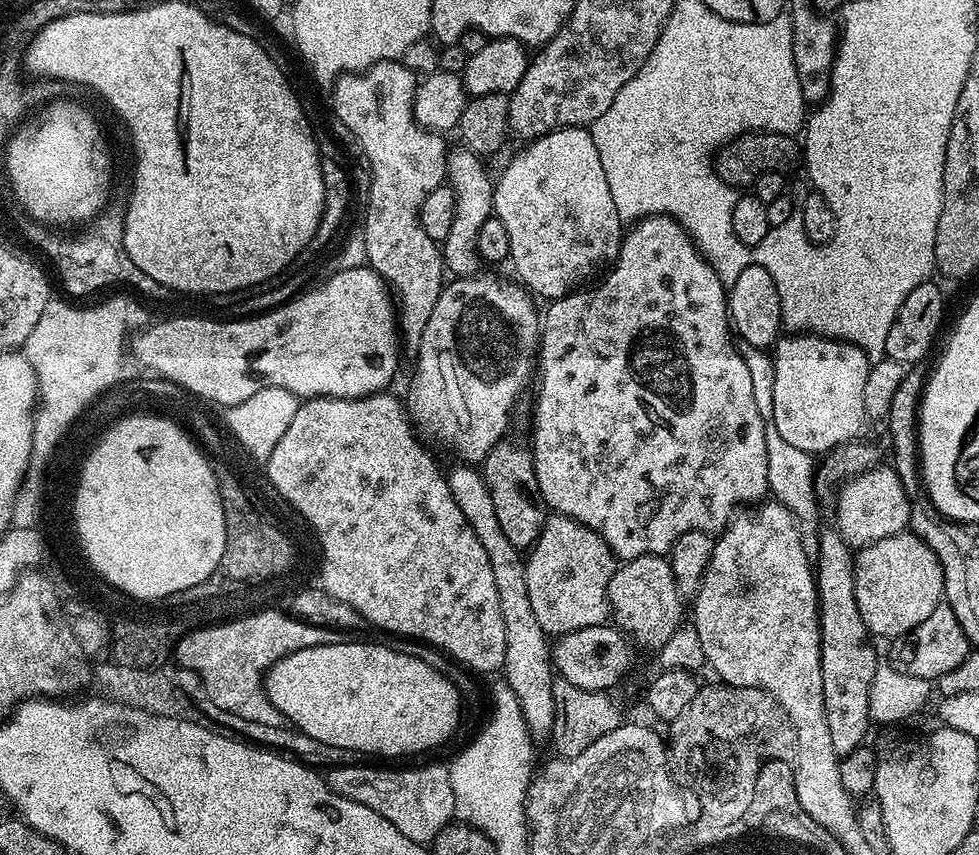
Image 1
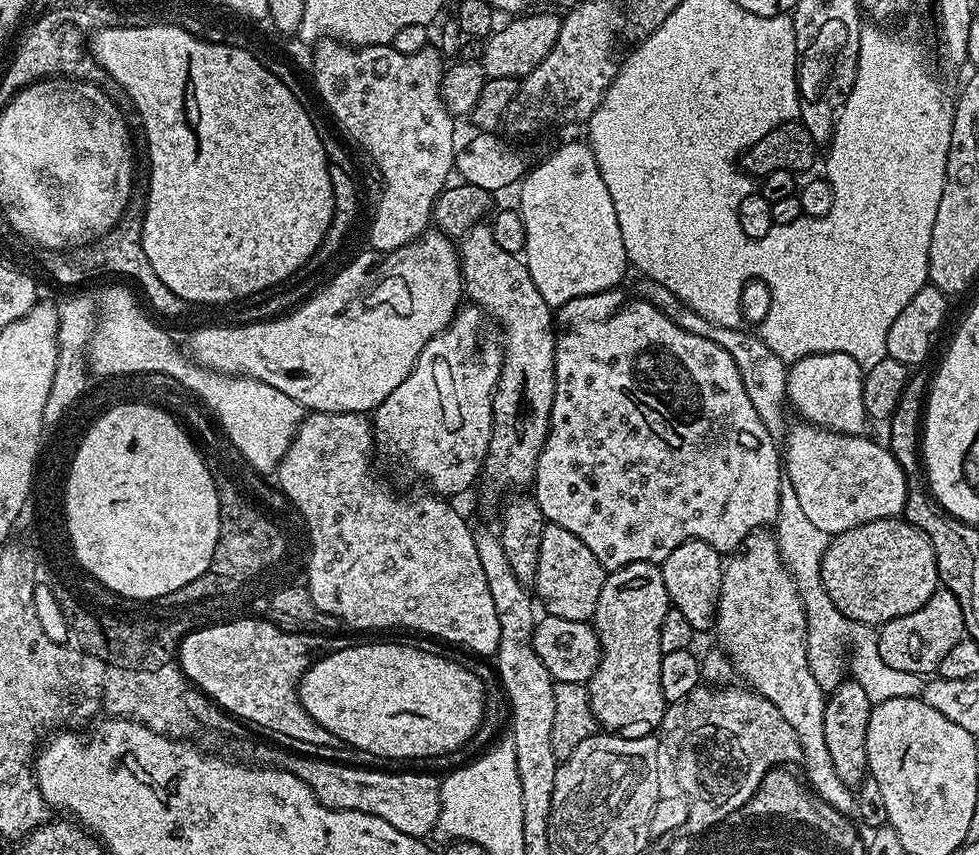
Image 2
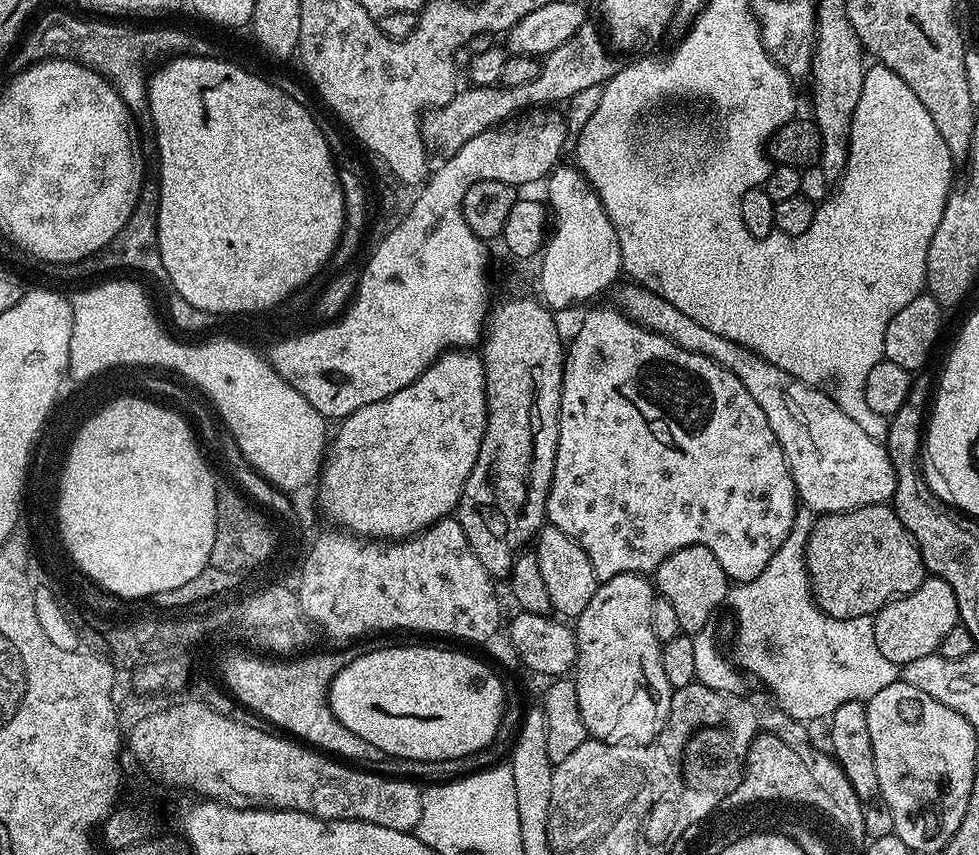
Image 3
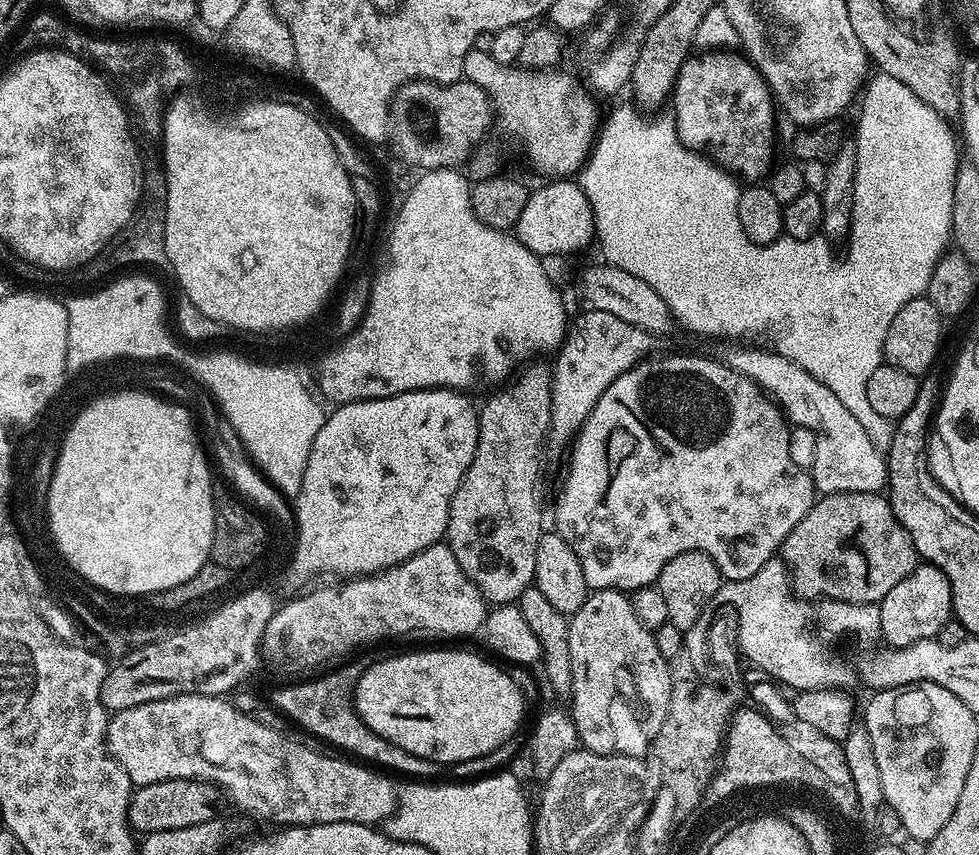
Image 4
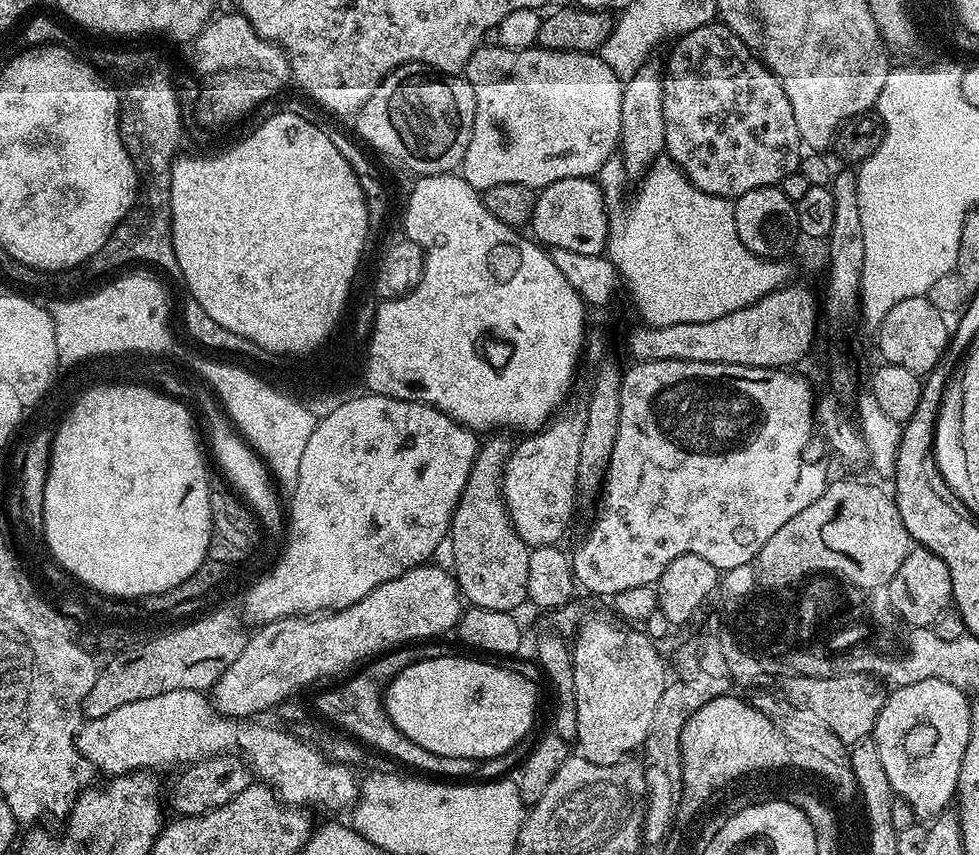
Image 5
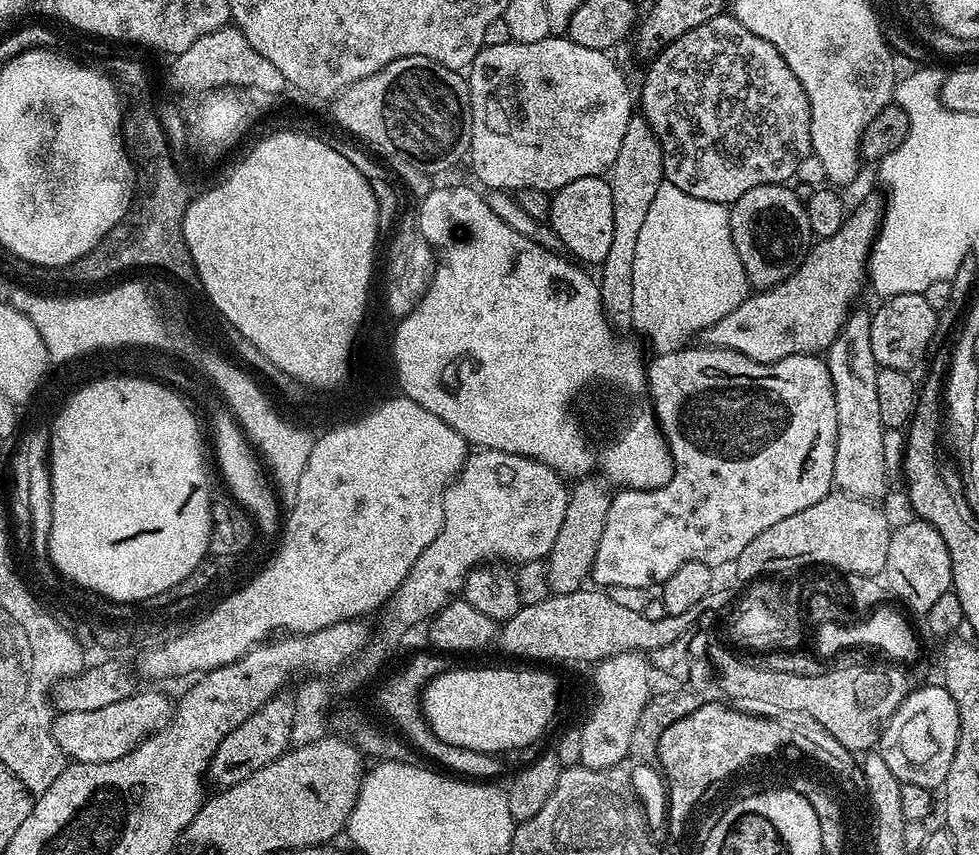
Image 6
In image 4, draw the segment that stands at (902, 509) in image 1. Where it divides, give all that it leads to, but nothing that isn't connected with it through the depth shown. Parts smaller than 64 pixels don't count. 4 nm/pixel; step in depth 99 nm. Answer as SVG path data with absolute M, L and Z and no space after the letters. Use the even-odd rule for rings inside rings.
M599 263L590 265L580 276L580 296L584 299L583 307L603 310L606 314L615 314L617 318L622 318L622 322L630 322L657 338L670 335L672 328L677 327L677 323L672 316L670 306L662 302L661 296L647 282L642 282L642 278L634 278L634 274L622 270L618 265ZM744 342L717 344L720 345L714 352L715 359L727 364L730 370L750 378L763 392L768 393L795 427L797 424L820 435L824 452L814 453L810 463L812 485L817 493L829 496L839 492L880 492L887 485L888 461L885 453L870 442L862 422L858 422L858 418L854 418L854 414L842 406L838 394L834 394L830 386L822 386L814 374L806 374L802 366L790 362L790 358L782 358L782 354L767 347L752 348L756 346Z

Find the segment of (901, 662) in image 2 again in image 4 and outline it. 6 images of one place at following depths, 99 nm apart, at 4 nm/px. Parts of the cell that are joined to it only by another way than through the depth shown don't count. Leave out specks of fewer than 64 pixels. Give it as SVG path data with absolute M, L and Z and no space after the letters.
M917 563L916 569L886 598L882 598L878 605L880 610L880 622L878 631L884 635L883 643L889 648L905 648L914 646L914 642L923 640L935 640L937 634L946 626L948 620L953 619L952 596L950 582L942 570L938 570L933 564Z

